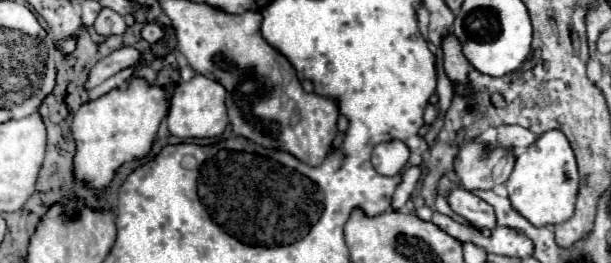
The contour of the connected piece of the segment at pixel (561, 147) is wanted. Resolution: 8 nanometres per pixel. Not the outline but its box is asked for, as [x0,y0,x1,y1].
[505,130,579,226]

